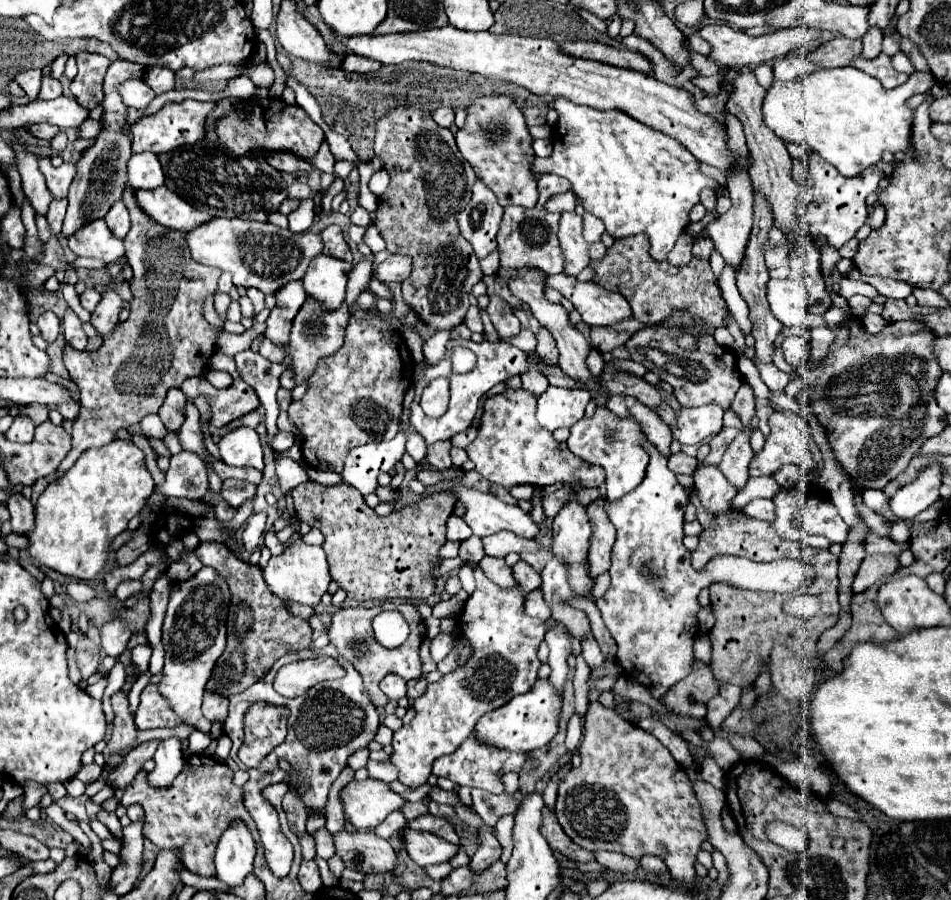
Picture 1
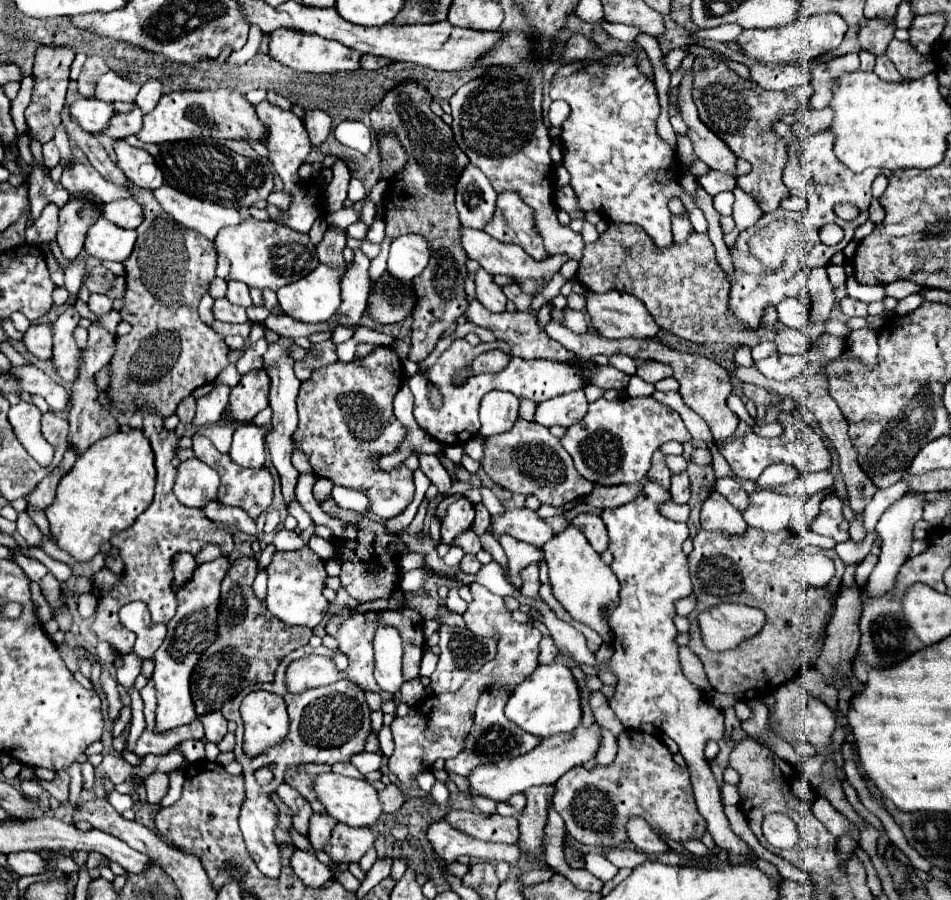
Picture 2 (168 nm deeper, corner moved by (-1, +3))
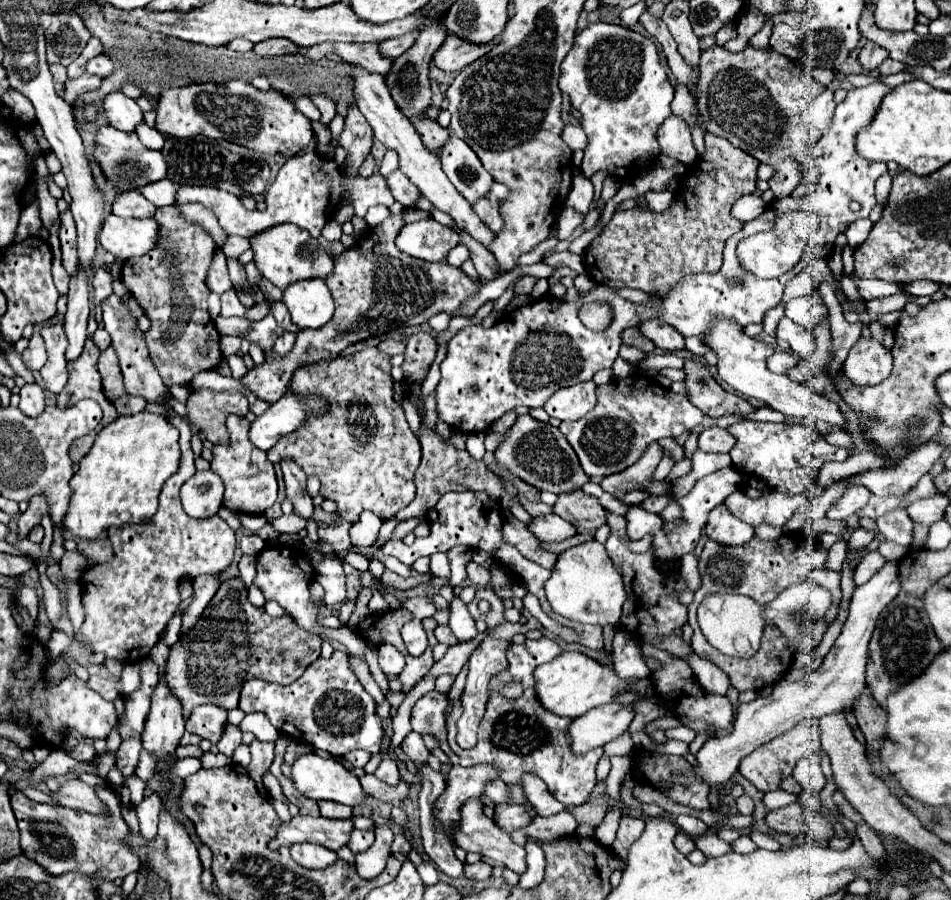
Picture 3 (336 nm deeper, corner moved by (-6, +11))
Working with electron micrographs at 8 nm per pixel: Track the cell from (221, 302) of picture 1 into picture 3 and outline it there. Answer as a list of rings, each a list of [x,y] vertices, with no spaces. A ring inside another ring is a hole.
[[[216,250],[214,262],[212,262],[210,270],[208,270],[206,286],[216,294],[224,294],[224,292],[232,290],[232,282],[228,278],[228,268],[226,268],[226,258],[224,258],[224,254],[220,250]]]

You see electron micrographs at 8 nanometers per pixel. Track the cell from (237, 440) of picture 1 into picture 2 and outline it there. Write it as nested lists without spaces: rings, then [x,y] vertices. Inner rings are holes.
[[[239,424],[233,434],[231,460],[245,468],[261,468],[265,463],[265,426],[255,424]]]

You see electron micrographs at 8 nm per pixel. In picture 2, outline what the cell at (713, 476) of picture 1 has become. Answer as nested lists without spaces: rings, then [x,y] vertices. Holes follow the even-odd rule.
[[[713,492],[701,508],[701,530],[723,532],[727,536],[741,536],[747,532],[747,522],[743,520],[743,514],[731,504],[727,504],[721,494]]]

